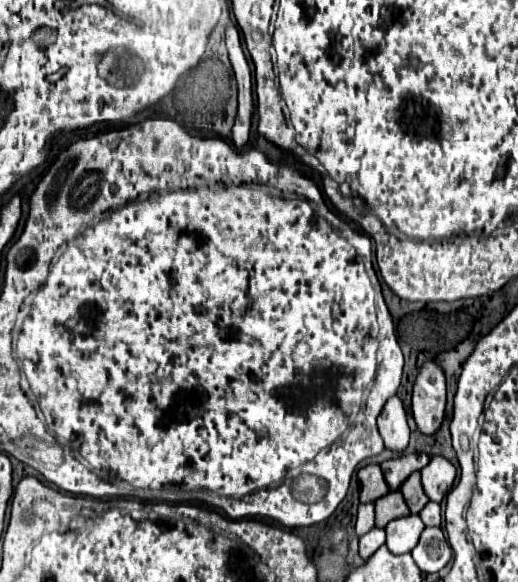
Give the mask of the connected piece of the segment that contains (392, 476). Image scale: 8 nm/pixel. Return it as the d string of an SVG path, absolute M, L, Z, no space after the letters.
M402 454L400 458L382 462L382 472L386 478L386 484L390 490L400 490L400 486L406 482L406 478L412 472L422 470L430 458L426 454Z

